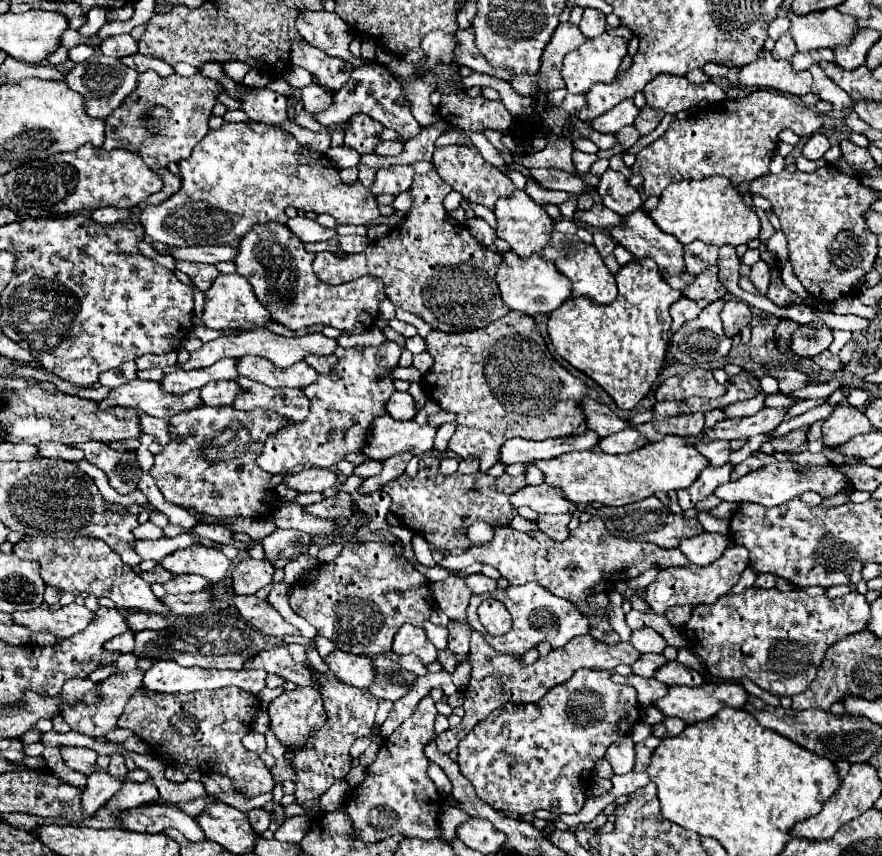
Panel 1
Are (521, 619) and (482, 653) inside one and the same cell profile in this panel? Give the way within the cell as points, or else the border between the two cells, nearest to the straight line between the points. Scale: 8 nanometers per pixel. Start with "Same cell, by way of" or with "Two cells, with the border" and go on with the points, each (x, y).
Two cells, with the border (471, 630), (476, 630), (483, 634), (485, 642), (500, 654), (511, 654), (521, 658)

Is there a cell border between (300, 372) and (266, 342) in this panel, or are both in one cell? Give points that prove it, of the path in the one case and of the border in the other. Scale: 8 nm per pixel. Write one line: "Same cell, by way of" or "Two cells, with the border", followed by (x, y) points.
Two cells, with the border (237, 359), (246, 356), (267, 358), (272, 364), (280, 368), (287, 368), (288, 366), (293, 366), (296, 362), (306, 360)

